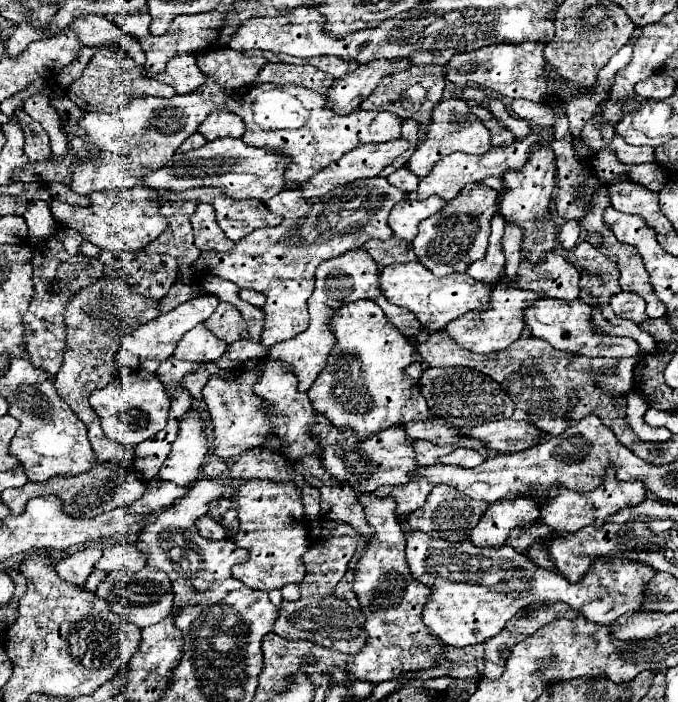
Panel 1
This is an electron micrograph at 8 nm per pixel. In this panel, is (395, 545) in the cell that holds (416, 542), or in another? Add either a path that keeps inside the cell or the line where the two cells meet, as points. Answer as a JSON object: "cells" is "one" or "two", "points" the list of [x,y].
{"cells":"two","points":[[398,516],[405,535],[405,558],[407,559],[409,570],[416,581],[431,589],[430,595]]}

